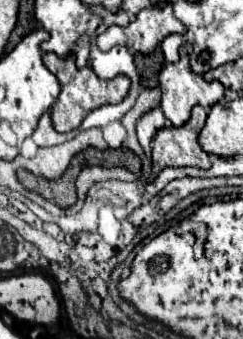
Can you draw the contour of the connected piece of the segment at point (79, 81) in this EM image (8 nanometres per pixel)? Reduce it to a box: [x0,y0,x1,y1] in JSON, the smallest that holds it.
[42,53,130,133]

